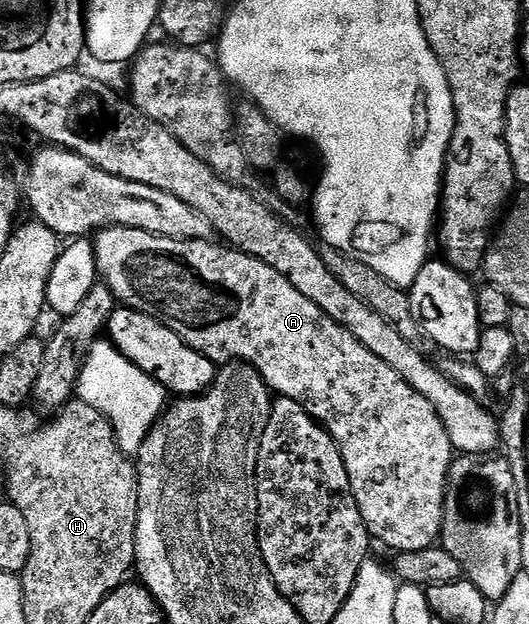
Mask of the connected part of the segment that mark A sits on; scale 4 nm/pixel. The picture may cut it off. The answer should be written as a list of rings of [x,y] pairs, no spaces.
[[[115,225],[111,229],[100,230],[93,241],[93,250],[97,260],[97,272],[100,280],[115,294],[118,302],[124,308],[134,309],[140,313],[146,313],[148,317],[154,317],[163,321],[175,335],[179,335],[191,348],[199,351],[207,359],[218,363],[232,363],[234,361],[244,361],[246,365],[254,365],[259,371],[259,375],[265,380],[266,385],[274,394],[295,399],[304,407],[320,425],[325,426],[325,430],[335,439],[339,451],[343,455],[343,463],[347,467],[347,479],[351,479],[351,491],[355,495],[355,503],[359,507],[359,515],[363,515],[363,523],[369,528],[370,538],[374,542],[382,541],[387,548],[393,549],[397,553],[406,553],[407,551],[423,551],[424,549],[434,548],[438,544],[441,536],[441,524],[443,523],[443,511],[445,510],[445,484],[449,478],[449,468],[453,466],[455,460],[455,450],[435,407],[423,399],[411,386],[404,381],[379,355],[371,355],[351,331],[339,327],[331,315],[319,311],[307,295],[302,295],[300,291],[295,291],[275,267],[267,267],[259,259],[255,259],[249,253],[241,253],[224,243],[218,243],[216,240],[208,241],[180,241],[170,237],[160,237],[157,233],[148,233],[142,229],[125,229],[121,225]]]

